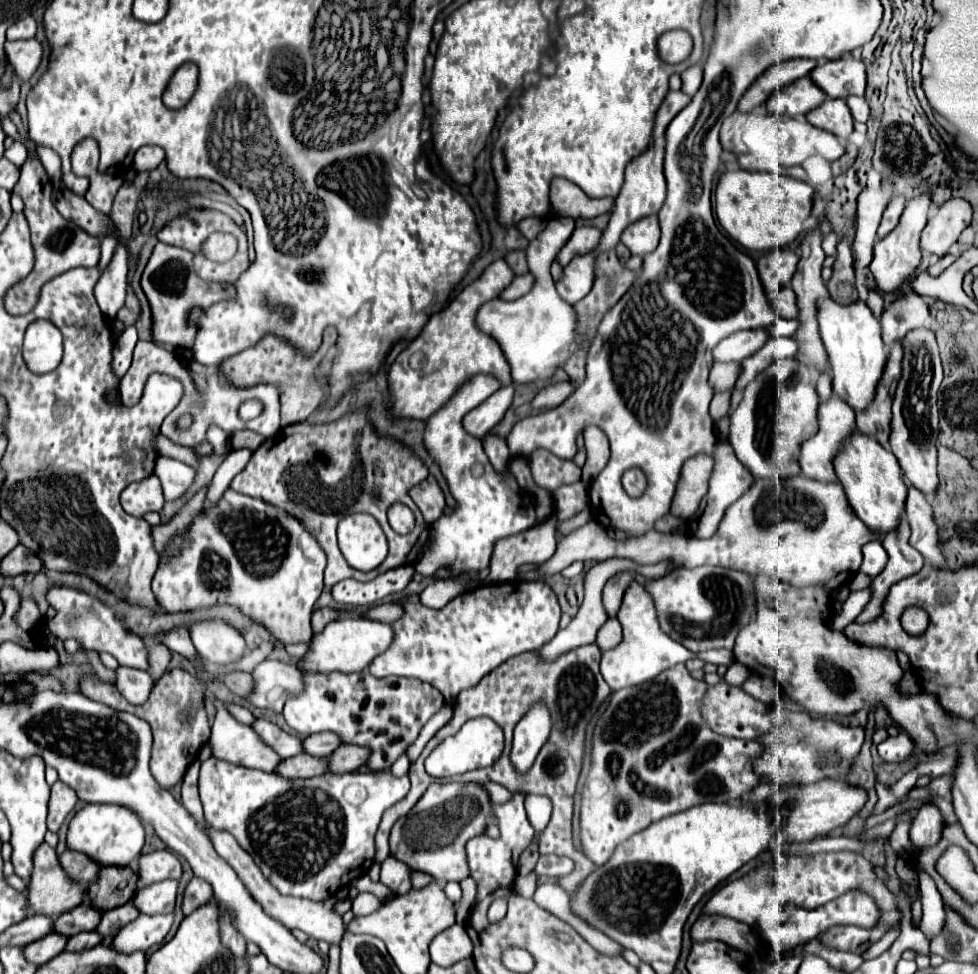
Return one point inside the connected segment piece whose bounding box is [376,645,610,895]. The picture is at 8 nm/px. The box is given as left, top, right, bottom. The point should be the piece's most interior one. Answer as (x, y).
(572, 687)

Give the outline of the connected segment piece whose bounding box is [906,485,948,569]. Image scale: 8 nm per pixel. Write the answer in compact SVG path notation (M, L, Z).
M910 485L906 499L906 519L912 529L910 545L922 553L924 561L932 569L948 569L946 557L938 547L938 525L934 519L932 505L926 497L922 497L922 493L918 493L918 489Z

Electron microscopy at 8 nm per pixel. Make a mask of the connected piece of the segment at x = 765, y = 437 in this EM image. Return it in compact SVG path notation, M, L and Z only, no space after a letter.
M780 359L762 371L744 391L742 405L732 413L730 445L736 457L756 479L802 475L798 465L800 445L818 431L818 393L810 367L800 361Z

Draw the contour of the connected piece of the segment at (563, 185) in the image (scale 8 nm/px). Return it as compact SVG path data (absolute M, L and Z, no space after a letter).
M552 179L550 187L550 205L554 207L552 217L572 217L572 219L592 219L602 213L608 213L614 205L612 199L590 199L578 185L566 179Z

